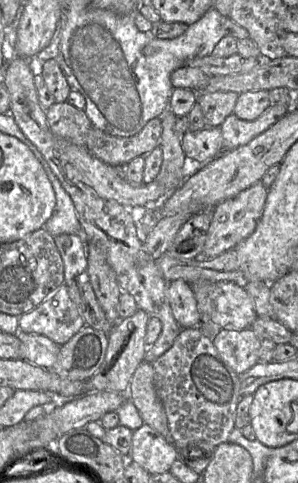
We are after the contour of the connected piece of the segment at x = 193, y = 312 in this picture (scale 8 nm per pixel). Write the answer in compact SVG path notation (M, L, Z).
M181 279L169 282L167 296L172 314L181 329L199 326L201 317L190 284Z

